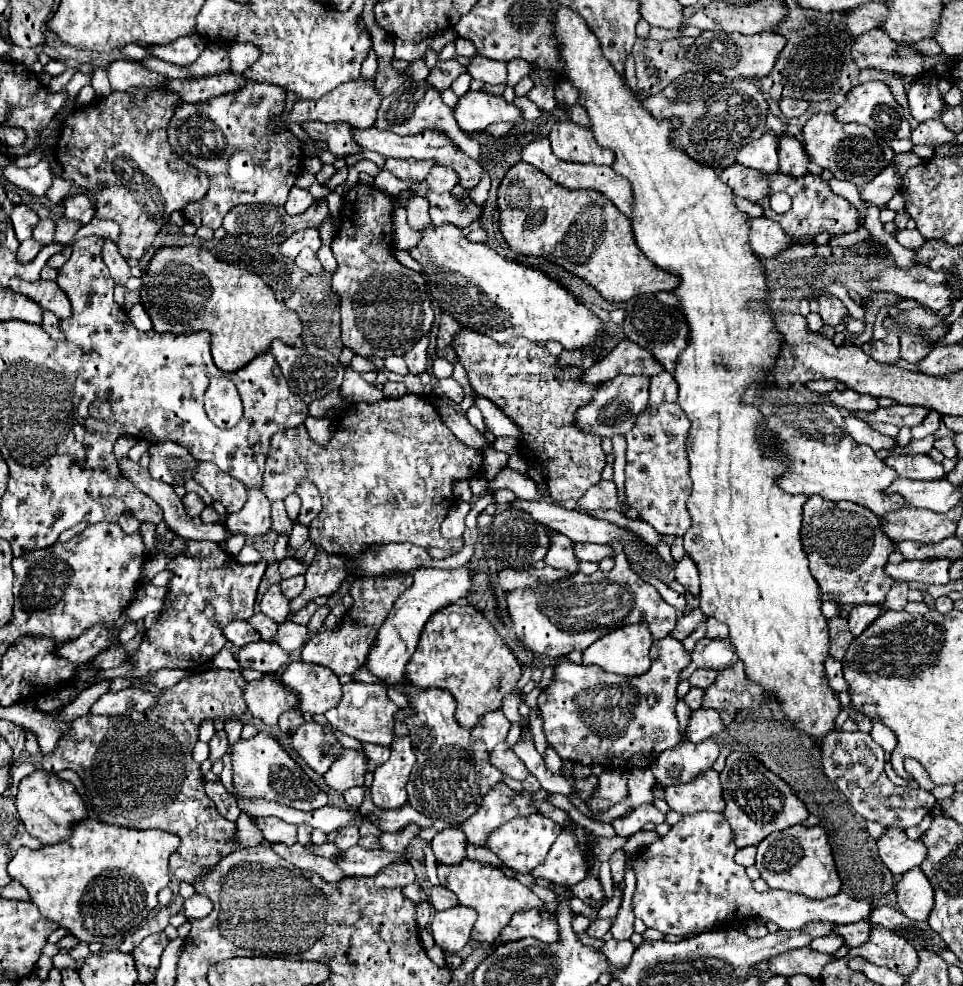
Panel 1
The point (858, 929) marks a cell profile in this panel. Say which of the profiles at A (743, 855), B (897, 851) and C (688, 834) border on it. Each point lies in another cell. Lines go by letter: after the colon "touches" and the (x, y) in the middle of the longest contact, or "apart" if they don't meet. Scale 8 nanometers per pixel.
A: apart
B: apart
C: touches (851, 922)

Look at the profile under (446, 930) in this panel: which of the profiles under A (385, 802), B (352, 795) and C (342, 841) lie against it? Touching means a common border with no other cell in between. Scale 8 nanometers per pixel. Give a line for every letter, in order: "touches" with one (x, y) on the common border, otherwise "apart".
A: apart
B: apart
C: apart

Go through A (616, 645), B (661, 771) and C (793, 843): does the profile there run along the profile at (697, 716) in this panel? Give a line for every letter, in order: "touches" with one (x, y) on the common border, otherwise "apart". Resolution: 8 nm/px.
A: apart
B: touches (699, 741)
C: apart

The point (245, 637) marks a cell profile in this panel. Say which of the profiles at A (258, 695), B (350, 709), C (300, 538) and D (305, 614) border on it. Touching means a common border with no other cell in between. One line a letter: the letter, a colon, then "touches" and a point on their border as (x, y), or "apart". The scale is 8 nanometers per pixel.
A: apart
B: apart
C: apart
D: apart

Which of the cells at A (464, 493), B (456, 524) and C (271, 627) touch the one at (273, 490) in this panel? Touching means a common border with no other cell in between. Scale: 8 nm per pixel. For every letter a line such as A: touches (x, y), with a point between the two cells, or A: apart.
A: touches (453, 485)
B: touches (442, 522)
C: apart

